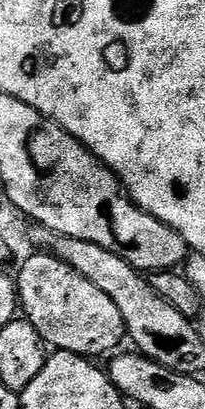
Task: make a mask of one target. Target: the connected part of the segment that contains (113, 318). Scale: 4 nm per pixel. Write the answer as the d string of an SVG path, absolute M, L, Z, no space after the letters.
M39 253L43 255L31 255L28 257L27 260L23 263L23 268L20 269L19 275L17 274L17 290L19 292L19 307L21 308L22 314L25 316L25 318L31 322L33 325L33 329L37 329L37 333L41 333L41 337L43 338L43 342L47 344L48 348L54 349L55 351L68 351L69 353L73 353L74 355L85 355L88 357L96 357L95 355L103 355L106 353L106 351L114 352L116 349L114 347L119 347L122 345L122 343L125 343L125 336L127 334L127 330L125 329L125 321L121 317L121 312L118 311L117 305L113 305L113 297L108 297L106 293L101 293L101 289L97 289L97 285L93 285L93 281L85 281L85 277L81 277L81 273L77 273L75 270L70 267L65 261L61 261L56 257L54 253Z

